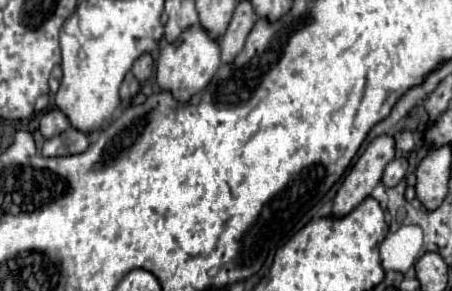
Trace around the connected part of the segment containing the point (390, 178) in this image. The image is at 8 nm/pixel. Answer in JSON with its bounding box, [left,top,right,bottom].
[383,158,409,188]

